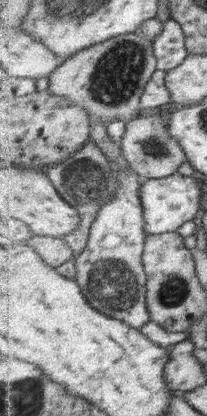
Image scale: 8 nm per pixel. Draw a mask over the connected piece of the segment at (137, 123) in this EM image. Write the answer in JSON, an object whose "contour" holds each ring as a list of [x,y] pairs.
{"contour":[[[163,112],[158,116],[148,116],[142,113],[126,126],[126,132],[120,141],[122,156],[143,180],[172,176],[178,172],[182,164],[187,162],[184,150],[169,134],[168,120],[169,117]]]}

